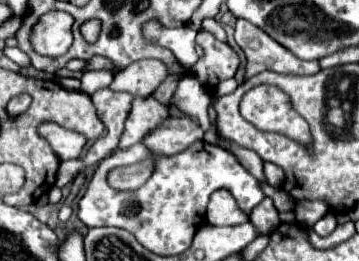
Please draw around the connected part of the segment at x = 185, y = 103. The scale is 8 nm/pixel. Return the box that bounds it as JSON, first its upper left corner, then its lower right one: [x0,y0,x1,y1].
[172,76,212,130]

